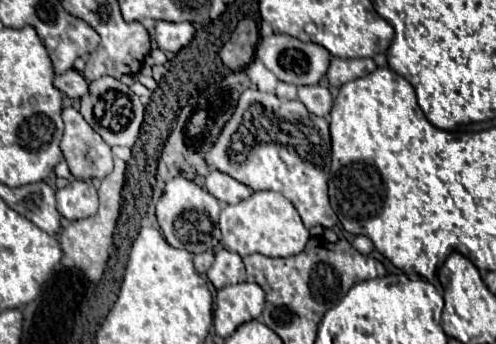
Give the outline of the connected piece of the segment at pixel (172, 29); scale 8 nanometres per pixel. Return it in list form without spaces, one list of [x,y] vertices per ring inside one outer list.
[[[156,21],[156,43],[166,53],[178,53],[186,47],[194,37],[194,25],[190,21],[172,23],[172,21]]]

